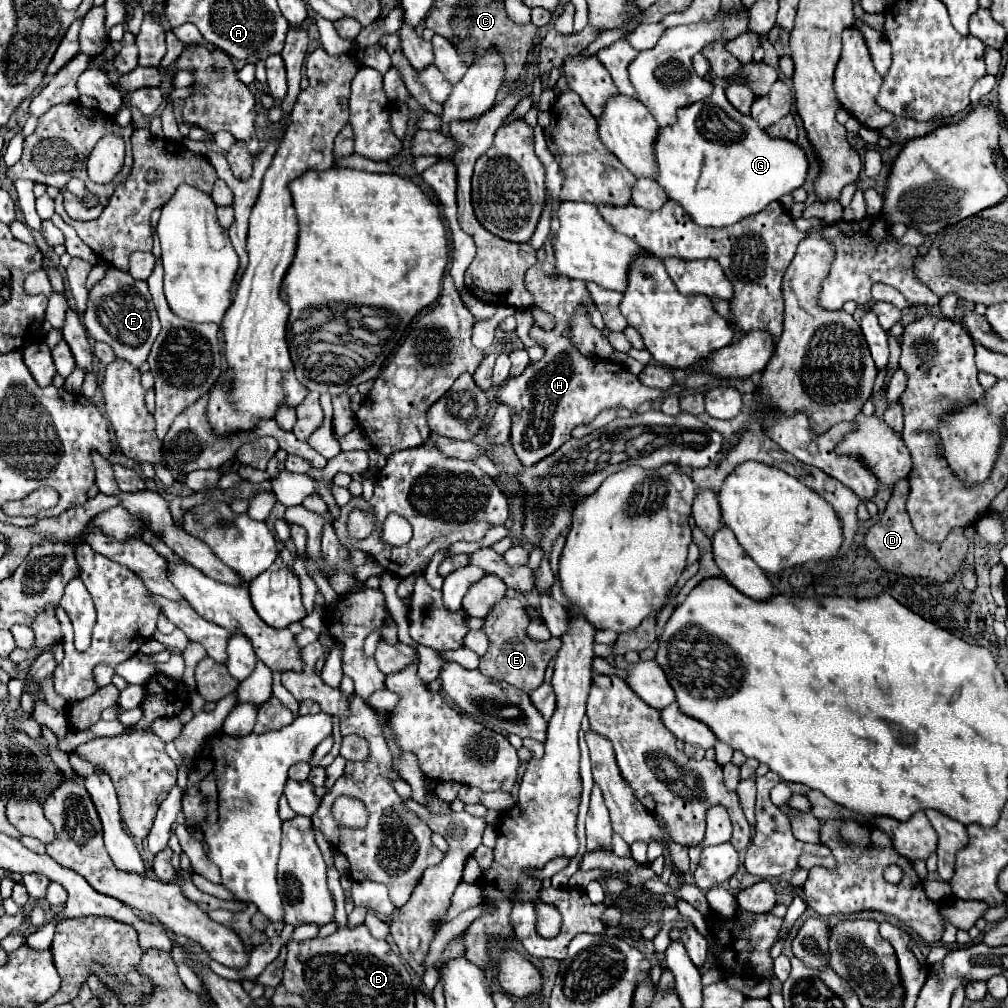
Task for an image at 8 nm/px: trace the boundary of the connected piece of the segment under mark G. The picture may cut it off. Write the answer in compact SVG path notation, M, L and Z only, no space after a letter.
M722 85L714 87L716 89L710 93L710 109L708 101L698 101L680 109L678 121L670 127L660 129L654 151L660 165L658 185L668 193L668 197L678 201L698 225L728 227L748 215L762 211L768 203L778 201L782 195L800 189L808 173L808 157L796 143L784 141L780 137L770 137L756 125L750 115L742 115L730 105Z

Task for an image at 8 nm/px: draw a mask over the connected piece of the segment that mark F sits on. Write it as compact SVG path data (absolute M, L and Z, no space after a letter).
M108 267L108 275L90 291L88 309L82 321L88 335L96 341L108 343L116 357L130 361L134 367L140 367L146 361L150 347L160 333L160 321L146 281L136 281L130 273L116 267Z

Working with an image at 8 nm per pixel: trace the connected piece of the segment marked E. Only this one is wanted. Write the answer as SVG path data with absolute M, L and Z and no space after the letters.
M506 597L504 601L500 601L486 617L484 623L484 631L490 639L490 647L488 653L482 657L480 661L480 671L496 681L506 681L510 685L514 685L516 689L522 689L524 693L530 693L532 689L536 689L542 683L544 671L548 667L548 661L552 657L556 657L558 649L560 649L560 639L552 637L550 641L532 641L526 637L526 627L528 627L528 613L526 609L520 605L518 599L510 599Z

